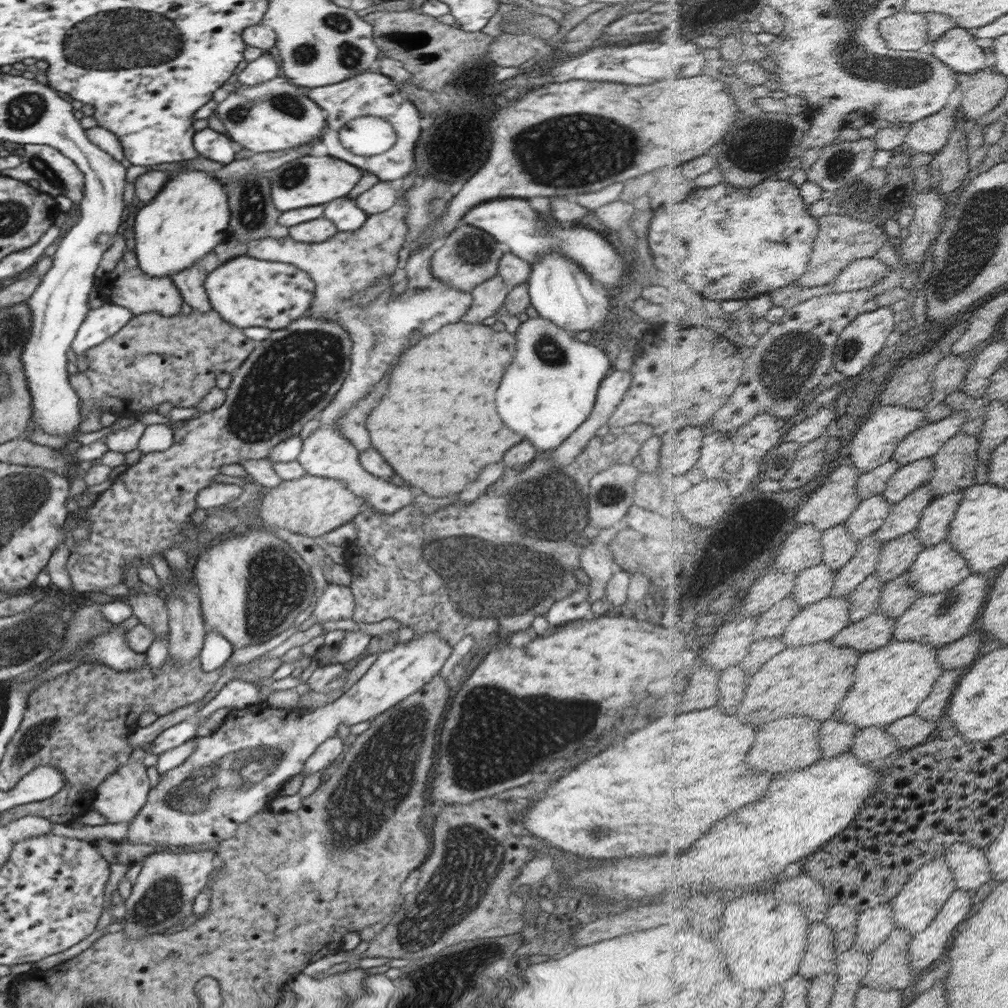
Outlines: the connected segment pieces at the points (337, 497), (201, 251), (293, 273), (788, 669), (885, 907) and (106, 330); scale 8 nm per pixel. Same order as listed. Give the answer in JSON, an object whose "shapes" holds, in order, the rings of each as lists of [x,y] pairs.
{"shapes":[[[[306,474],[298,480],[283,481],[262,500],[260,518],[265,522],[265,529],[278,535],[291,533],[311,537],[322,537],[327,532],[351,522],[366,506],[365,500],[346,488],[340,480],[320,478]]],[[[180,168],[172,174],[164,190],[142,207],[135,220],[135,250],[139,267],[151,277],[171,277],[185,271],[218,244],[231,237],[228,230],[228,190],[224,192],[214,176]]],[[[238,256],[234,260],[228,260],[214,272],[209,272],[204,287],[212,309],[218,312],[222,320],[241,329],[262,326],[270,328],[271,331],[282,330],[292,321],[305,316],[315,295],[315,282],[302,269],[293,264],[248,258],[248,256]]],[[[834,640],[790,647],[777,654],[750,681],[738,716],[756,726],[764,726],[782,716],[811,716],[824,723],[832,719],[857,682],[857,666],[864,652],[836,645]]],[[[893,901],[865,910],[857,924],[856,945],[866,952],[876,952],[898,926]]],[[[104,302],[96,309],[90,309],[78,329],[70,346],[76,355],[84,355],[90,348],[117,334],[134,315],[130,309]]]]}

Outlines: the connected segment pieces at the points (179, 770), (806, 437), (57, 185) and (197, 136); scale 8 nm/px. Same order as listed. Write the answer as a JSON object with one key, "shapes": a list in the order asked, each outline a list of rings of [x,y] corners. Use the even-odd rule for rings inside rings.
{"shapes":[[[[425,632],[415,635],[409,642],[398,642],[391,650],[380,652],[368,672],[342,693],[340,698],[302,716],[286,716],[282,720],[278,716],[274,718],[272,714],[276,710],[270,710],[270,706],[264,703],[249,705],[244,709],[236,708],[214,733],[207,737],[197,737],[195,751],[180,766],[160,775],[158,784],[150,789],[145,805],[131,822],[125,839],[120,843],[185,847],[204,843],[217,845],[224,838],[234,836],[240,824],[263,813],[264,804],[278,795],[291,776],[302,772],[305,762],[325,740],[336,735],[340,724],[350,727],[352,724],[372,721],[414,694],[438,674],[444,662],[450,658],[452,650],[453,646],[439,637],[438,632]],[[206,775],[209,778],[203,780]]],[[[830,404],[824,406],[816,416],[804,419],[794,426],[785,439],[790,442],[799,442],[804,446],[818,440],[826,433],[826,428],[832,424],[832,420],[836,420],[840,416],[840,412],[834,413],[833,409],[830,408]]],[[[24,144],[22,146],[24,154],[22,154],[20,165],[12,168],[12,170],[4,170],[2,176],[10,176],[28,182],[29,180],[38,180],[40,184],[39,190],[42,193],[48,193],[53,199],[56,196],[67,196],[74,202],[75,211],[77,205],[84,196],[84,177],[85,174],[76,166],[70,157],[64,156],[60,151],[48,145]]],[[[209,127],[195,131],[192,138],[194,148],[200,156],[216,160],[222,164],[234,161],[238,149],[232,147],[235,143],[224,134],[218,133]]]]}

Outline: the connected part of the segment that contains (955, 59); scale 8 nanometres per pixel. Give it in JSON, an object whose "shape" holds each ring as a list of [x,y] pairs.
{"shape":[[[956,27],[947,32],[941,39],[934,43],[934,55],[941,59],[942,62],[952,67],[958,73],[966,73],[972,75],[983,71],[988,66],[988,56],[984,52],[984,48],[978,44],[975,31],[971,31],[966,27]]]}

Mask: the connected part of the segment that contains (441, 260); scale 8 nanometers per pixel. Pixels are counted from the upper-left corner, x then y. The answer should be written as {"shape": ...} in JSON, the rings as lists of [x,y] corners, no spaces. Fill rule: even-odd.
{"shape":[[[461,223],[438,243],[431,260],[431,271],[436,280],[448,282],[450,286],[461,291],[472,292],[479,284],[497,275],[499,260],[506,252],[506,246],[499,243],[486,231],[471,224]]]}

